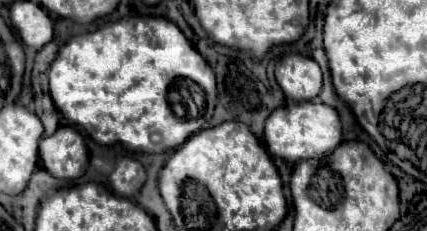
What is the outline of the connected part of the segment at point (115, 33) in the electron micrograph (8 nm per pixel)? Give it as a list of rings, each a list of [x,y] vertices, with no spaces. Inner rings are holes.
[[[128,16],[128,18],[122,18],[118,22],[106,23],[101,28],[88,34],[80,34],[80,36],[74,36],[72,40],[68,40],[56,60],[52,62],[52,66],[48,69],[49,80],[49,94],[56,104],[56,108],[62,112],[62,116],[72,122],[72,124],[78,124],[82,126],[88,136],[92,140],[96,140],[98,144],[106,144],[110,146],[114,142],[120,142],[132,150],[140,150],[140,152],[154,152],[154,154],[160,154],[168,148],[178,148],[192,132],[204,128],[204,124],[208,124],[208,120],[212,118],[212,112],[214,112],[214,102],[216,102],[216,80],[214,80],[214,72],[212,68],[208,66],[208,62],[192,48],[192,44],[186,40],[186,36],[180,32],[180,28],[166,20],[166,18],[150,18],[150,16]]]

